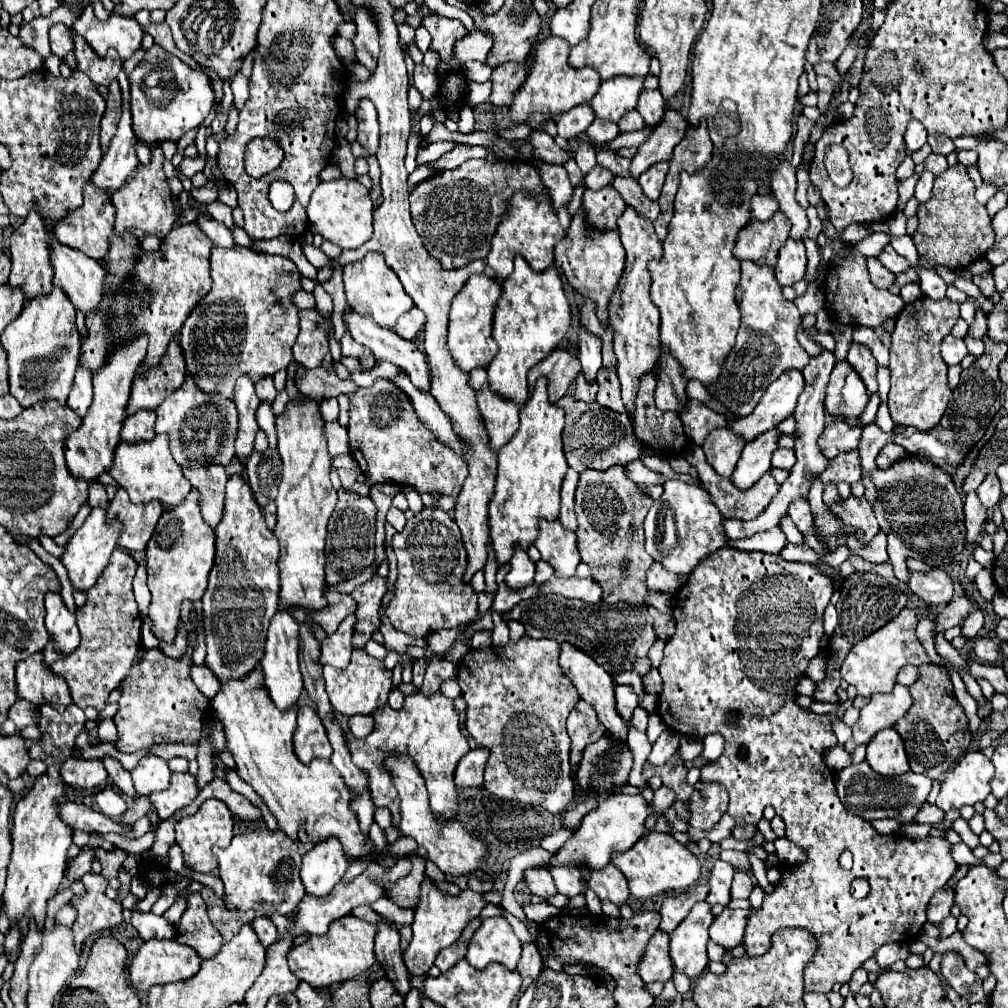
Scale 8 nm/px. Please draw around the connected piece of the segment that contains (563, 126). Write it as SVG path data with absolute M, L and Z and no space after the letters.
M589 103L577 105L577 107L569 109L569 113L563 113L557 119L556 127L558 135L567 140L573 139L579 133L585 132L591 123L593 123L593 119L595 119L595 113L593 113Z

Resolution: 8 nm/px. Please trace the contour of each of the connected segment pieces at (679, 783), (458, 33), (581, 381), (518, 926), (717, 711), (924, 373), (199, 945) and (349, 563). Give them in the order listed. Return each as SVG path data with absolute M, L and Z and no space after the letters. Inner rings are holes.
M675 755L665 765L661 765L661 767L645 763L643 765L643 777L647 779L647 777L653 777L653 775L659 775L663 779L663 785L669 787L669 789L673 789L677 793L677 801L675 801L673 807L677 809L677 813L685 821L685 797L689 797L689 793L693 793L693 787L687 785L687 781L685 781L687 767L681 761L681 757Z
M425 17L423 27L431 33L431 49L441 55L441 61L451 63L453 57L453 45L467 35L467 29L461 21L445 19L445 17Z
M577 375L577 379L575 379L575 393L573 393L573 397L575 397L577 401L593 403L593 401L597 399L597 383L589 385L589 383L585 381L585 377Z
M505 911L505 919L509 921L510 925L513 927L514 933L522 942L522 953L523 953L523 943L529 943L529 941L532 941L528 929L526 928L526 926L522 921L517 919L511 913L507 913L507 911Z
M721 549L721 553L713 553L713 557L709 561L705 561L705 565L701 565L701 569L697 569L697 573L693 573L693 577L689 577L685 581L685 585L679 589L679 593L675 595L673 599L673 617L675 617L675 623L677 623L677 633L673 639L667 641L665 645L665 657L663 657L663 663L659 667L659 673L661 673L661 679L663 679L663 691L659 695L659 715L663 717L665 725L675 729L677 733L681 735L687 735L687 737L697 737L697 739L703 739L711 733L721 733L725 737L725 751L723 755L701 767L701 779L703 781L717 781L721 785L725 785L727 793L729 793L729 815L739 823L739 825L757 825L761 815L763 815L763 809L767 805L771 805L775 809L775 813L785 821L787 825L787 839L797 843L799 847L805 847L809 851L809 859L803 863L803 865L793 865L793 867L783 867L783 879L781 883L777 885L775 893L771 895L765 895L765 901L763 901L763 909L755 911L751 909L749 913L749 927L745 929L745 953L751 955L751 957L759 957L759 955L765 955L767 949L771 947L771 937L781 931L781 929L787 929L787 927L799 927L799 929L807 929L809 933L815 935L817 939L817 951L813 955L813 959L805 965L805 991L813 991L813 993L829 993L831 987L835 983L849 983L851 981L851 975L855 973L855 969L859 969L869 957L875 955L875 951L885 945L885 943L903 943L903 941L913 941L921 927L925 925L927 917L925 917L925 911L927 911L927 905L929 905L929 899L933 897L933 893L941 887L945 887L945 883L949 881L949 877L955 873L957 865L951 857L951 843L941 839L941 837L927 837L927 839L907 839L907 837L901 837L899 839L895 835L879 835L871 825L869 821L857 817L857 815L851 815L845 811L843 803L839 801L837 797L837 789L835 789L835 775L833 771L823 763L823 751L827 751L829 747L837 745L837 737L831 729L831 721L827 715L813 715L809 713L807 709L801 709L795 705L795 685L799 681L799 677L805 673L807 669L807 663L819 655L819 641L823 637L823 611L825 607L829 605L829 599L833 595L833 583L829 583L829 577L821 577L821 573L817 573L817 569L813 569L811 563L789 563L789 561L783 561L779 559L779 555L769 555L769 553L761 553L761 551L751 551L751 553L739 553L735 549ZM729 713L735 713L735 725L731 725L727 721L727 715ZM849 849L853 853L853 869L851 871L845 871L841 869L839 865L839 855ZM857 877L865 877L869 879L869 885L871 885L871 891L865 899L857 901L851 897L851 883L853 879Z
M929 297L905 305L897 317L897 327L891 335L888 365L891 371L888 407L895 425L911 425L919 431L929 431L941 421L951 399L951 389L947 385L947 363L941 359L939 347L957 319L959 303L949 299L933 301Z
M193 893L187 903L187 911L183 913L179 925L177 925L177 941L193 947L199 957L209 959L215 953L219 953L223 941L219 931L211 925L207 917L205 901L199 893Z
M339 491L337 507L329 519L325 545L325 581L337 585L363 573L375 561L375 503L369 497Z

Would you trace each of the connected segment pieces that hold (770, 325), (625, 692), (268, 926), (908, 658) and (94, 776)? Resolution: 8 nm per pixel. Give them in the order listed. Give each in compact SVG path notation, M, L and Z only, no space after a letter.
M741 261L741 281L735 291L735 301L741 311L741 329L733 349L725 359L721 377L707 389L721 405L727 407L733 419L741 419L753 413L765 389L781 373L789 369L801 371L809 363L809 355L797 341L801 315L793 301L787 301L783 297L773 269Z
M617 685L615 697L617 697L617 711L621 713L621 717L623 717L623 719L631 719L633 709L635 709L637 703L639 703L639 697L637 697L637 693L633 691L633 687L629 687L629 685Z
M255 917L251 921L251 927L257 933L257 937L259 937L259 941L261 941L263 947L269 947L269 945L275 943L277 929L275 929L275 925L273 925L271 919L267 919L267 917Z
M905 607L893 621L889 621L889 625L881 627L877 633L869 635L867 639L859 641L857 645L853 645L853 649L849 651L849 655L841 667L841 677L849 685L857 687L857 697L853 699L853 707L857 707L857 709L865 707L865 701L869 701L869 697L873 693L891 693L897 683L897 673L901 667L905 667L905 665L919 667L919 665L931 663L923 645L915 637L917 621L919 621L917 611Z
M69 757L61 767L63 781L73 789L93 789L107 779L107 771L101 761Z

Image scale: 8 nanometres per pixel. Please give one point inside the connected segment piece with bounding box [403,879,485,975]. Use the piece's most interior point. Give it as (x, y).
(440, 919)

